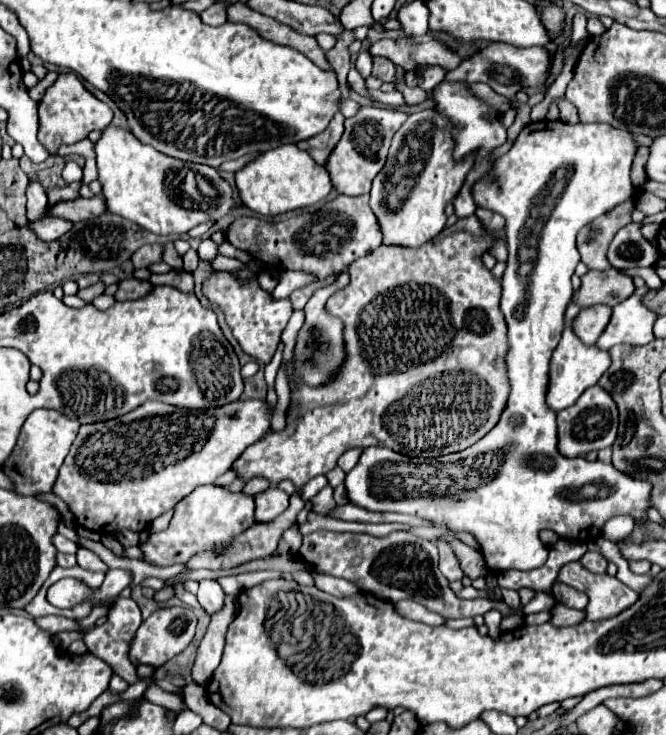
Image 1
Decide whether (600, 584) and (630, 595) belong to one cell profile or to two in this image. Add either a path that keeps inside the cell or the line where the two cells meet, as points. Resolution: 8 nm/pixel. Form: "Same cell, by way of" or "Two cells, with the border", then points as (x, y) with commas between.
Same cell, by way of (630, 593)

